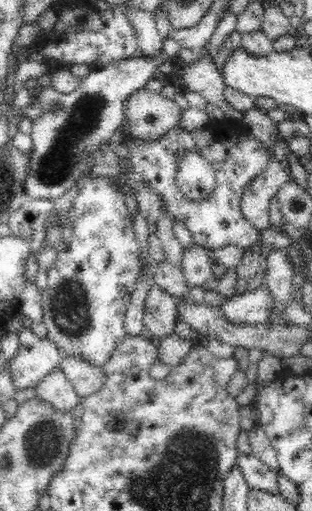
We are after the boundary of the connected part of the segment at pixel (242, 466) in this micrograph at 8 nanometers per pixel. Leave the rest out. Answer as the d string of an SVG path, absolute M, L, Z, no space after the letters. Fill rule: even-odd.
M254 452L239 454L237 457L238 469L242 471L245 481L251 489L264 491L273 495L279 492L277 473L265 466L263 458Z

